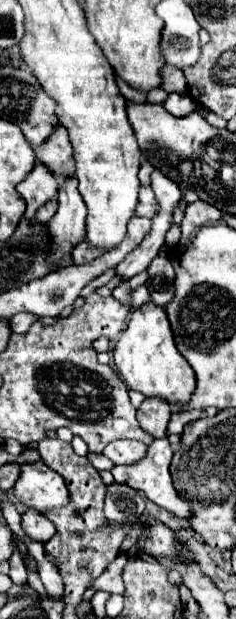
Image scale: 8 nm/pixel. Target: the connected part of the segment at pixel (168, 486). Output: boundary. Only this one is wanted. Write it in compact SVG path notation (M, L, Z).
M160 438L160 440L154 440L150 446L148 446L148 452L146 452L146 458L140 458L138 462L134 464L128 464L128 466L114 466L112 468L112 474L114 474L114 480L120 482L120 484L128 484L130 488L138 490L138 492L144 492L144 496L148 500L152 500L154 504L166 508L168 512L180 516L180 518L188 518L192 514L190 506L186 506L186 502L182 502L182 498L178 496L174 484L172 484L172 476L170 476L170 460L172 460L172 448L166 438Z

